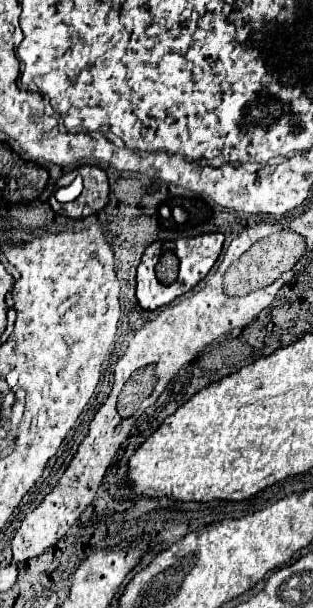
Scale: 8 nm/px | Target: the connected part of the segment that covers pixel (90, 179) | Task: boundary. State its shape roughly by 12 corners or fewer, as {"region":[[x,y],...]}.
{"region":[[81,165],[83,193],[71,203],[49,197],[55,213],[89,217],[107,205],[105,171]]}

